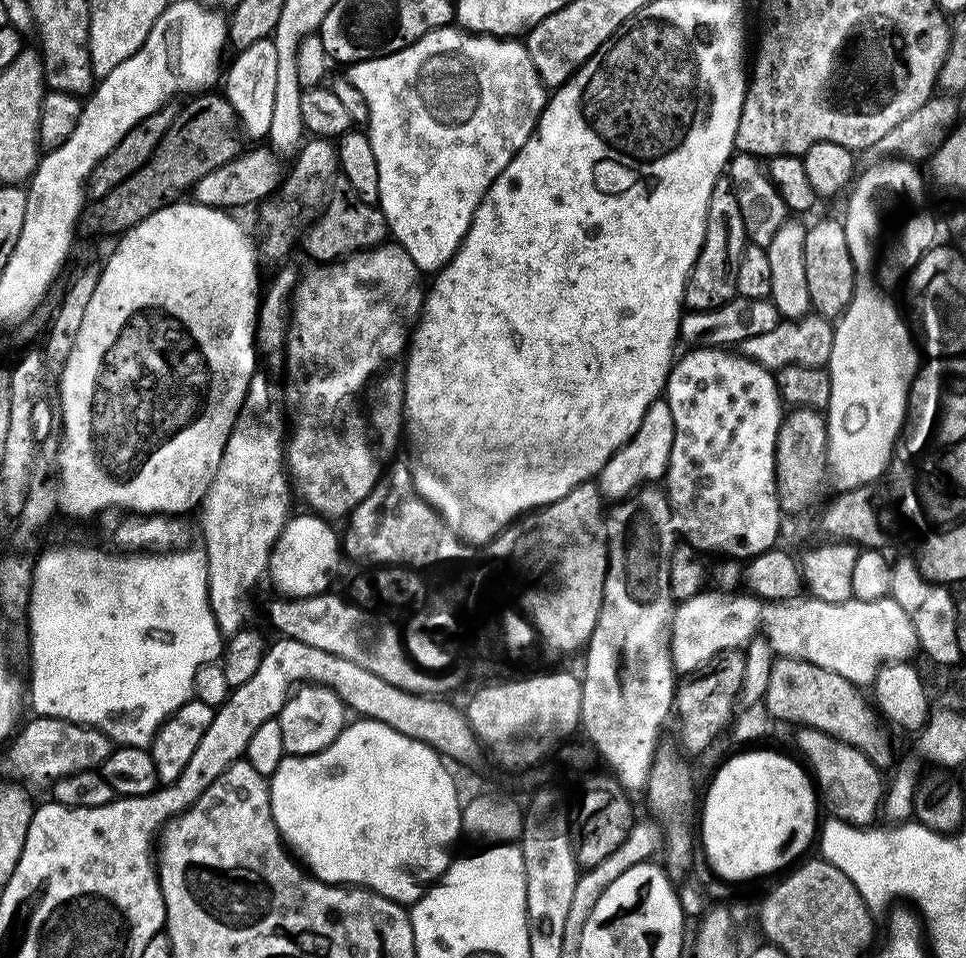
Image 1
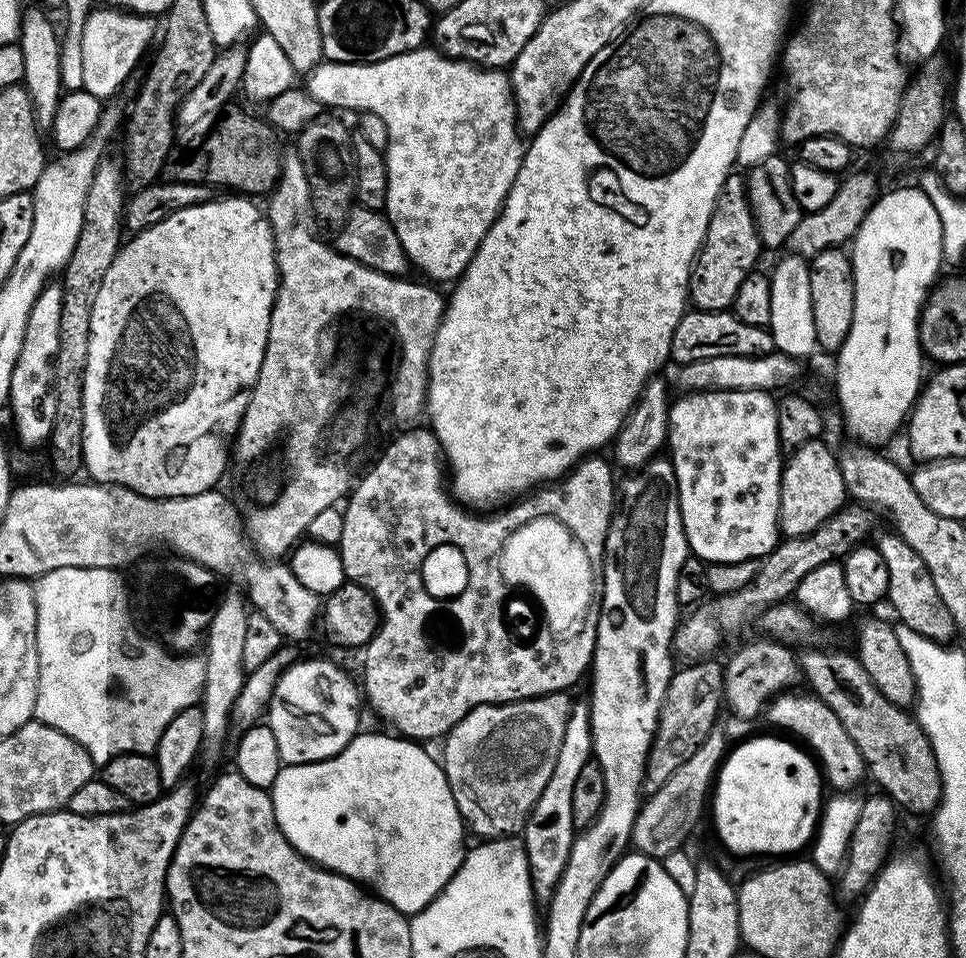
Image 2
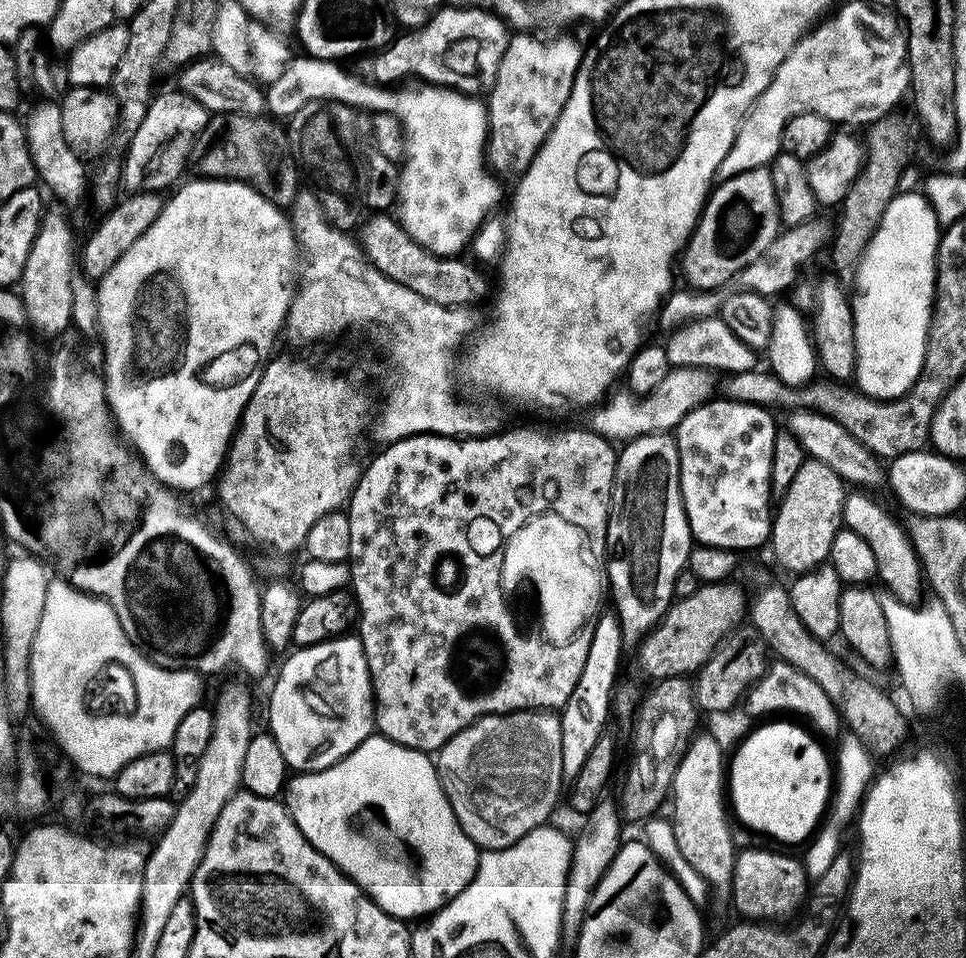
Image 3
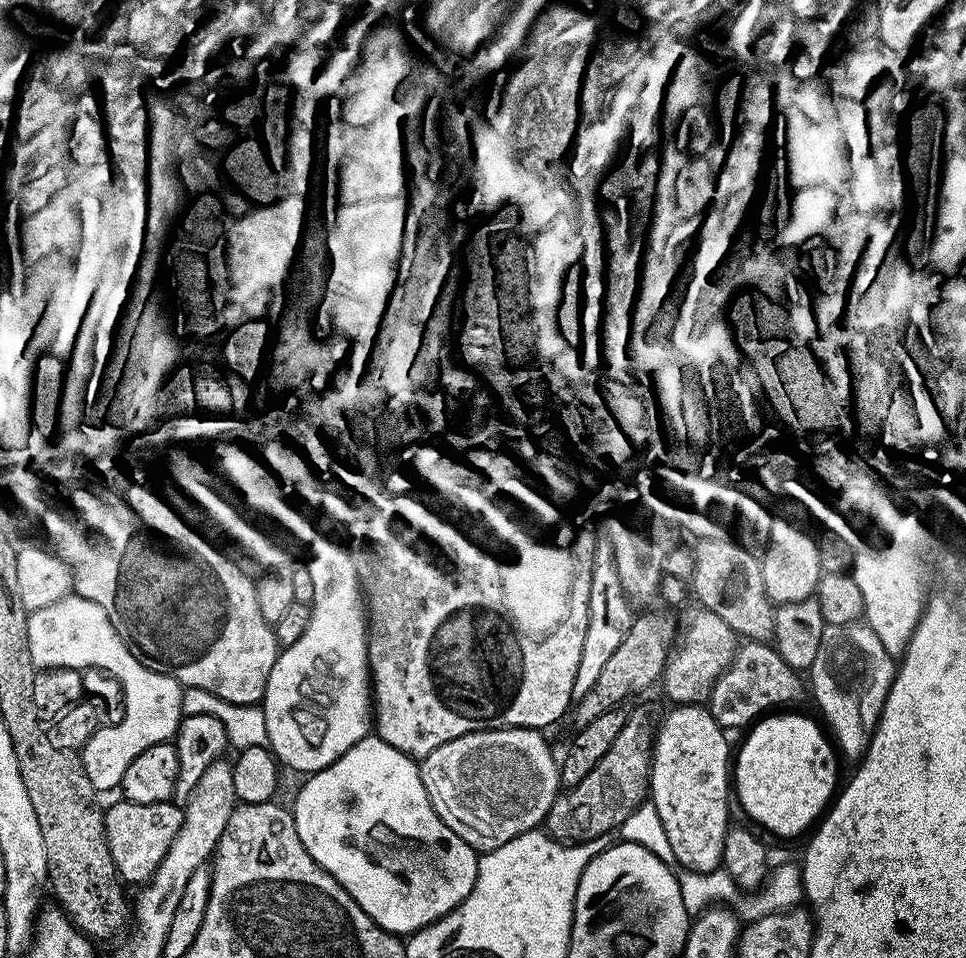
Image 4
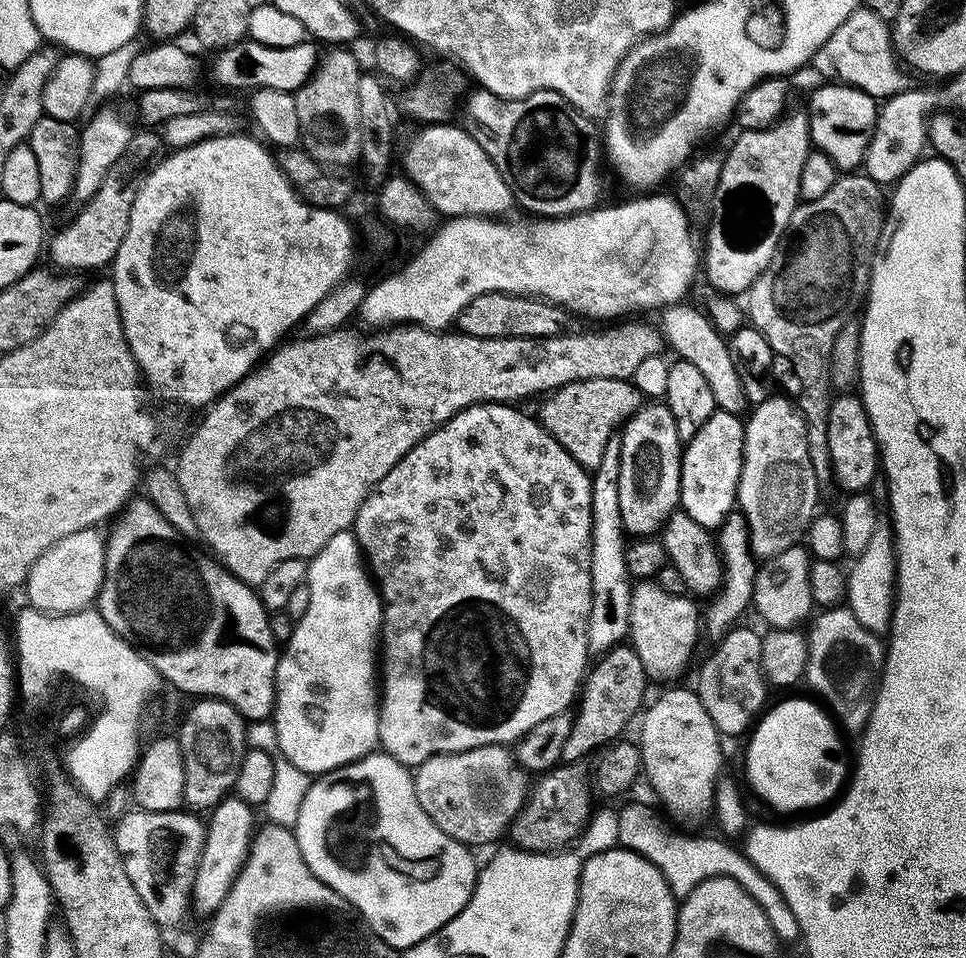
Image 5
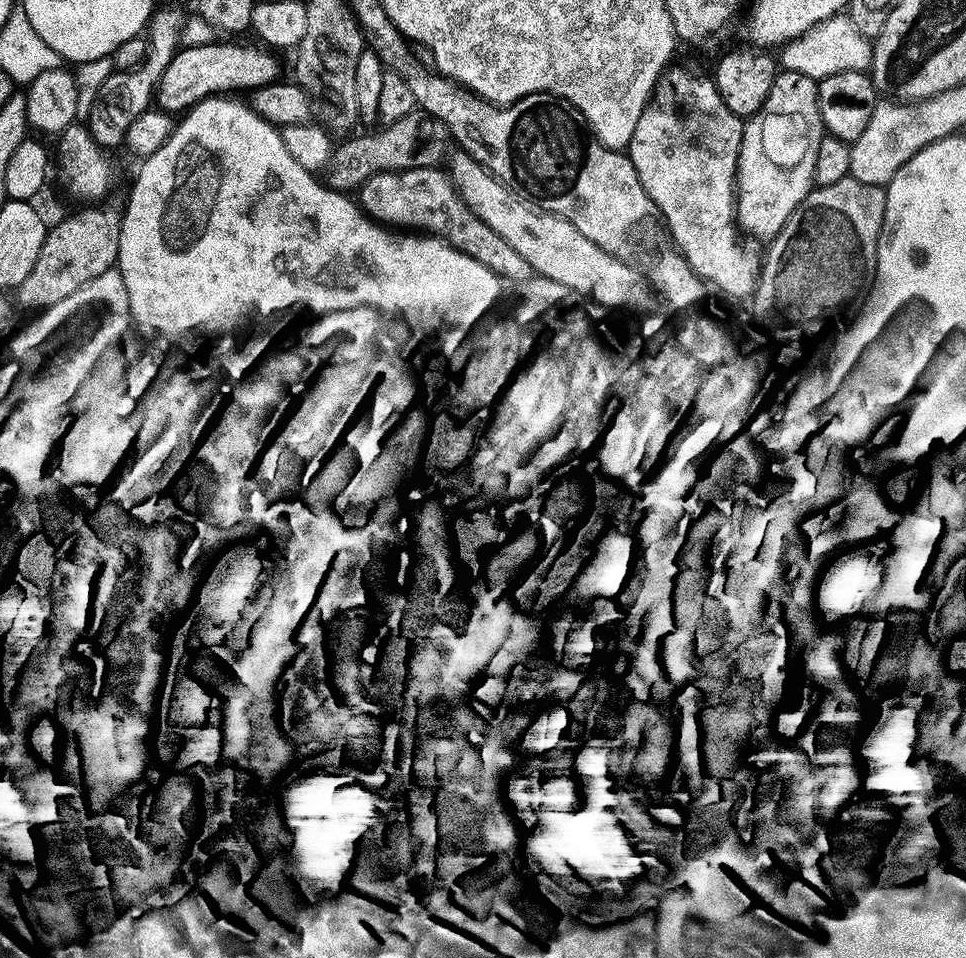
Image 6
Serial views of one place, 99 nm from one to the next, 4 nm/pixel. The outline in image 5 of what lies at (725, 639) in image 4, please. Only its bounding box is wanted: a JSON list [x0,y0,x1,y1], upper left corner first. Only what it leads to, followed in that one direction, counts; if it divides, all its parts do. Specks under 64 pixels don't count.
[630,582,702,681]

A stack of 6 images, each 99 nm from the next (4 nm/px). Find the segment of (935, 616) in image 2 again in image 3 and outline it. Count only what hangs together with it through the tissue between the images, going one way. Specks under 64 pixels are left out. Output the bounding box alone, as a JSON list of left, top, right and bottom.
[843,490,924,603]

